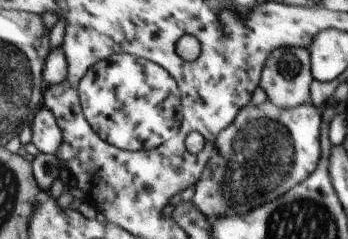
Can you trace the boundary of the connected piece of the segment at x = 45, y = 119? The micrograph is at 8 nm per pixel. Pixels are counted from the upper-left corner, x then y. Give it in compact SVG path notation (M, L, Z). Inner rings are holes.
M43 107L35 116L31 129L31 142L39 152L55 154L63 142L63 136L53 112Z

